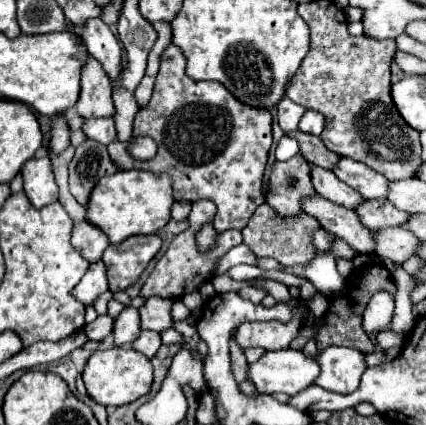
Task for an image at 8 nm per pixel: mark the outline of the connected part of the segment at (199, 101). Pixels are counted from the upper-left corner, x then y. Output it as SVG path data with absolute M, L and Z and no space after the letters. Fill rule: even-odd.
M173 45L161 53L153 97L145 109L139 109L133 137L151 137L159 147L157 155L149 161L133 159L127 151L129 143L117 141L107 147L115 165L119 169L145 169L169 175L175 201L213 201L217 205L213 227L219 233L243 229L255 209L265 201L261 177L271 147L271 113L243 107L217 81L189 79L185 75L185 59Z

